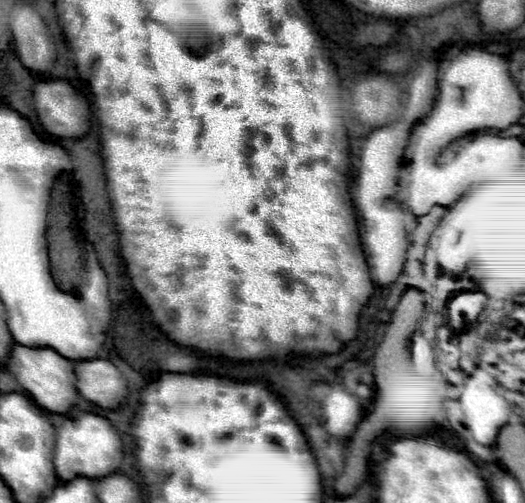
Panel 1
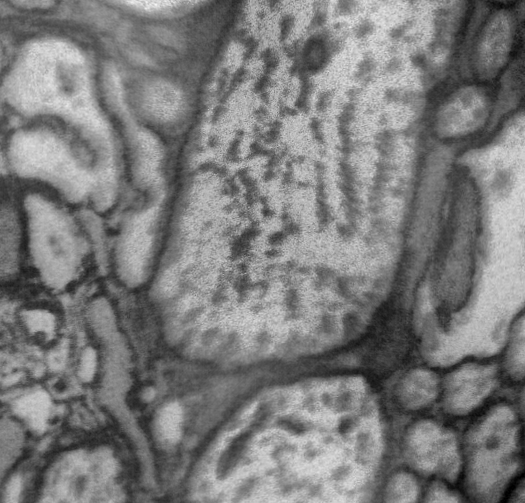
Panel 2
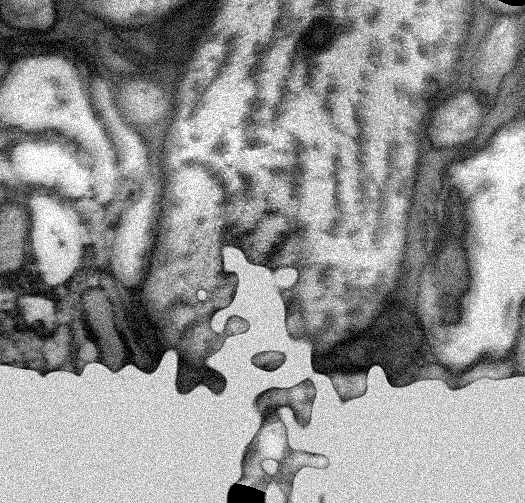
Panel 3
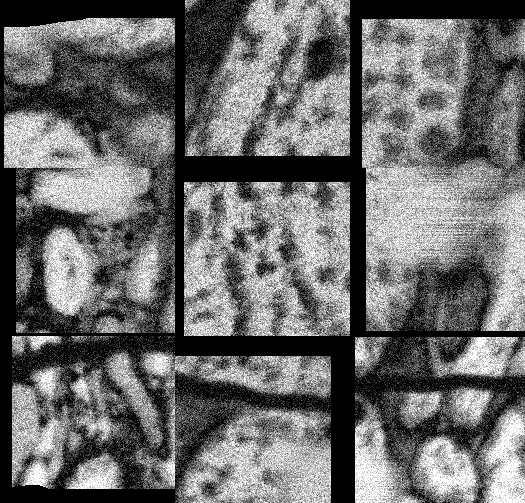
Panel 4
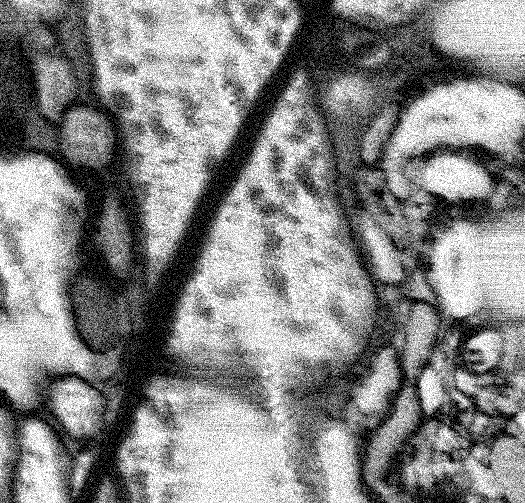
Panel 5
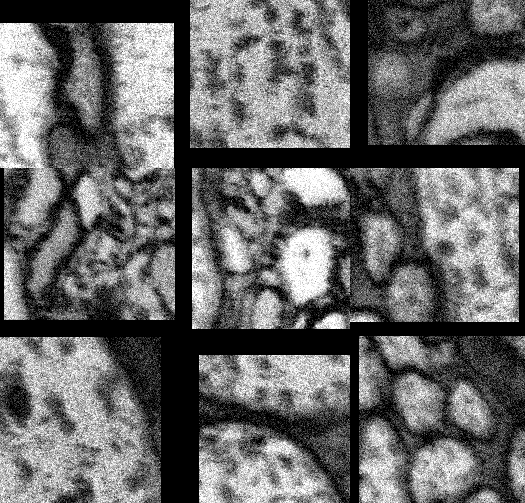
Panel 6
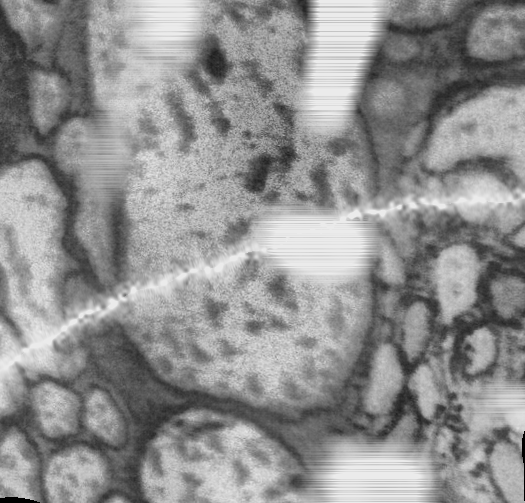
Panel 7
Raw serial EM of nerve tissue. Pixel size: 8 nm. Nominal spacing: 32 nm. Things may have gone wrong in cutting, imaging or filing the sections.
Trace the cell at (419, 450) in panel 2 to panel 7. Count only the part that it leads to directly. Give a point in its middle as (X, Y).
(75, 478)

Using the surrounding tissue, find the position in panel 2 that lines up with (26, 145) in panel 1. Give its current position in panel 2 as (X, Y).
(501, 141)

